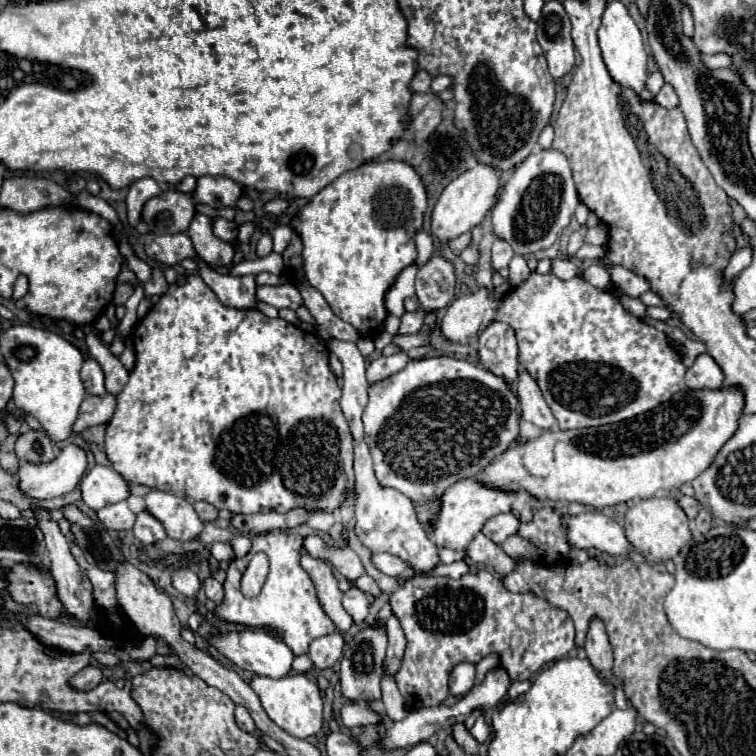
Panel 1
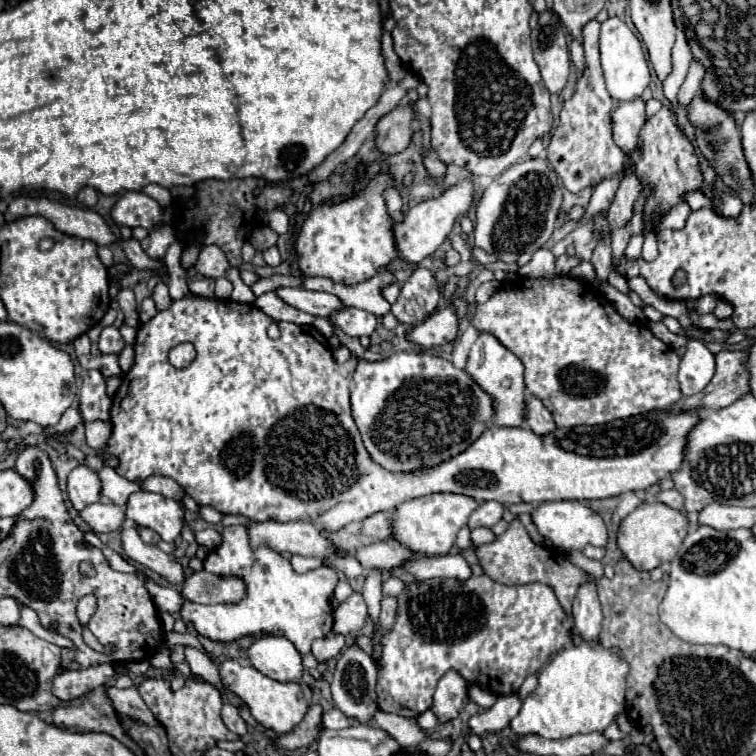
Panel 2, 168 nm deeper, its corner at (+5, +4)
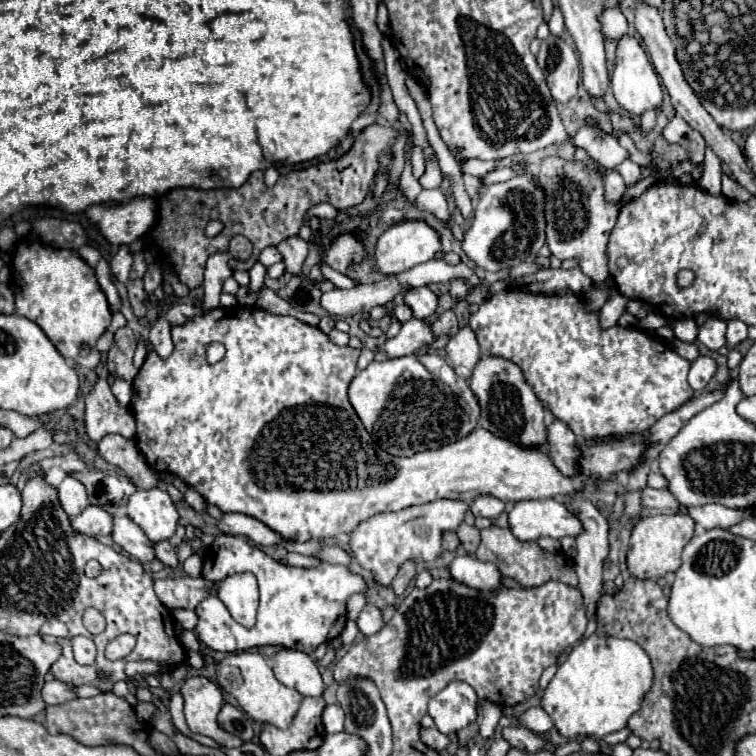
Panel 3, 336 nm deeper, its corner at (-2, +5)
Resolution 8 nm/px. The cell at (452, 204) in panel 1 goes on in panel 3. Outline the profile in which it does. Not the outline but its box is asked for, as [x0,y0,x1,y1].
[374,222,440,274]

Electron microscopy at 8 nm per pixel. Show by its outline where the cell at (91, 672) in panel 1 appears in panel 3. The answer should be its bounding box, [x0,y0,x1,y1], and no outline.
[42,678,76,706]

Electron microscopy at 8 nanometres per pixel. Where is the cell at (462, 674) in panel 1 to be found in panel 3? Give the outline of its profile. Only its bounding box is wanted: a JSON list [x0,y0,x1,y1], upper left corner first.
[428,680,476,734]

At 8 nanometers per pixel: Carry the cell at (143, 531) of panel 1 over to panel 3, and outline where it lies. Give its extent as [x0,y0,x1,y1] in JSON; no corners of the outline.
[154,540,178,568]

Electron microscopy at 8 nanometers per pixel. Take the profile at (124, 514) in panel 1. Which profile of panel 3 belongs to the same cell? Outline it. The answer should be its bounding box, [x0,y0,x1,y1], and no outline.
[72,506,112,536]

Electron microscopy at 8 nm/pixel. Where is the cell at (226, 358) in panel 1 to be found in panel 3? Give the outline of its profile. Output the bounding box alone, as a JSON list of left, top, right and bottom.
[130,308,646,542]

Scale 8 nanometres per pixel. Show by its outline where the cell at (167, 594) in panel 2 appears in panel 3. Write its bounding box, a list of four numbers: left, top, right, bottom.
[174,610,198,630]

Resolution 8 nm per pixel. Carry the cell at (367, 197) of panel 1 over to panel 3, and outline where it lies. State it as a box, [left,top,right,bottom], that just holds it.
[326,234,364,272]

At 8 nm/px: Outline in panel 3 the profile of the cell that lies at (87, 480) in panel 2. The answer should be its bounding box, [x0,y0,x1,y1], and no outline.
[56,476,90,518]

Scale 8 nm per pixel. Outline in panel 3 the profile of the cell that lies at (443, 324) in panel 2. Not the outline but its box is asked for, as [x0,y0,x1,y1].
[378,320,434,358]

